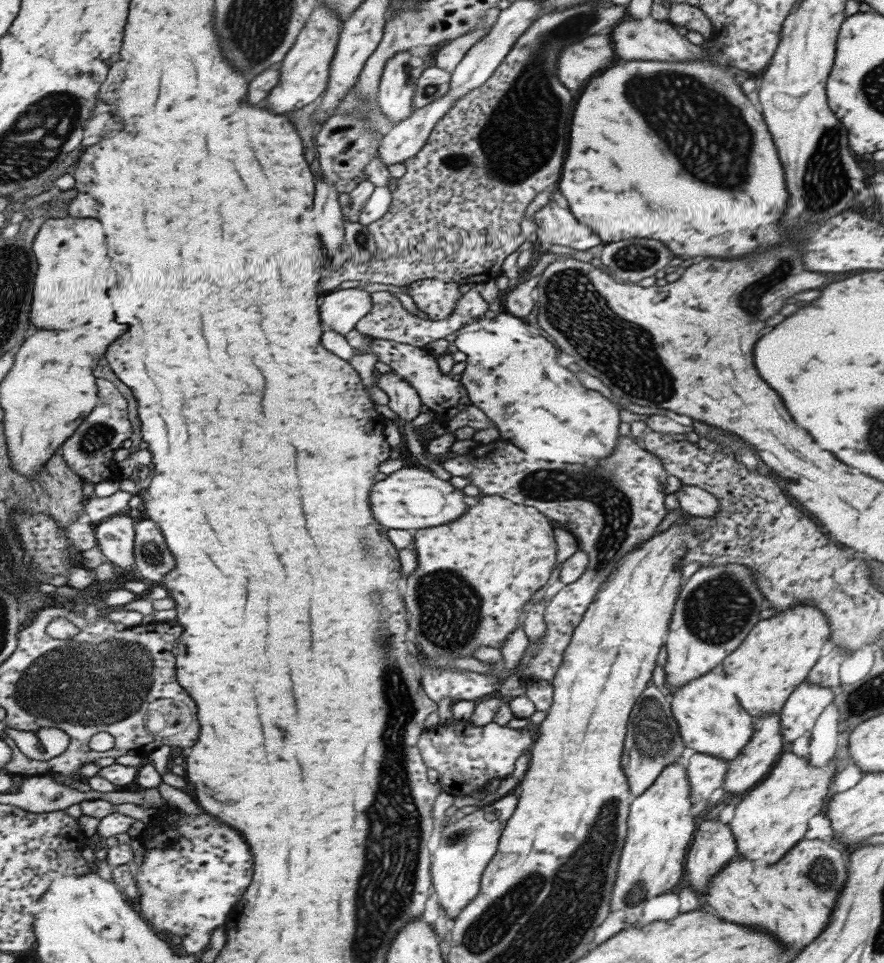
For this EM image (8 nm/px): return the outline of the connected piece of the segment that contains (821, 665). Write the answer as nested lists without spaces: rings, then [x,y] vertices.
[[[835,645],[827,654],[820,656],[811,670],[807,673],[805,681],[817,683],[823,687],[837,686],[839,684],[839,664],[849,658],[851,654]]]

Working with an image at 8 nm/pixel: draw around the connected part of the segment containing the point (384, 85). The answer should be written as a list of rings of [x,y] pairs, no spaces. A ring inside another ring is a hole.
[[[401,51],[388,60],[381,79],[379,108],[385,111],[393,124],[407,120],[415,112],[413,103],[420,76],[430,65],[408,51]]]

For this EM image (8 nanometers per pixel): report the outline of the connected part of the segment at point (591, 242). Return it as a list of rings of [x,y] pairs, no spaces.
[[[549,201],[534,215],[537,237],[536,243],[548,243],[570,247],[572,251],[587,250],[597,246],[599,236],[580,222],[570,208],[563,208],[555,201]]]

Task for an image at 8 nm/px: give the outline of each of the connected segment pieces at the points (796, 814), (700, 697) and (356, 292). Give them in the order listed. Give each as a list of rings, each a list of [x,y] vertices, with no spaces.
[[[780,753],[763,780],[737,804],[733,817],[727,823],[735,839],[737,854],[741,852],[747,860],[761,860],[761,864],[772,865],[803,839],[809,818],[822,812],[835,767],[833,758],[825,766],[816,767],[794,753]]]
[[[713,668],[708,673],[677,687],[676,690],[668,697],[670,711],[684,746],[691,748],[695,753],[710,754],[725,762],[732,761],[751,738],[754,720],[741,708],[726,674],[719,668]]]
[[[362,286],[333,290],[323,297],[321,318],[327,328],[346,335],[373,306],[372,294]]]

